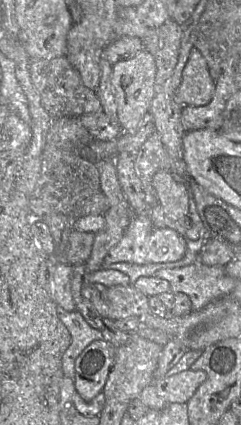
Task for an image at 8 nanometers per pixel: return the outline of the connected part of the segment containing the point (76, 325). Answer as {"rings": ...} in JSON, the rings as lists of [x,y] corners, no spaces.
{"rings":[[[57,306],[59,320],[70,334],[70,344],[62,356],[62,371],[65,377],[74,378],[74,363],[82,349],[94,340],[101,339],[100,333],[91,327],[78,310],[68,312]]]}

